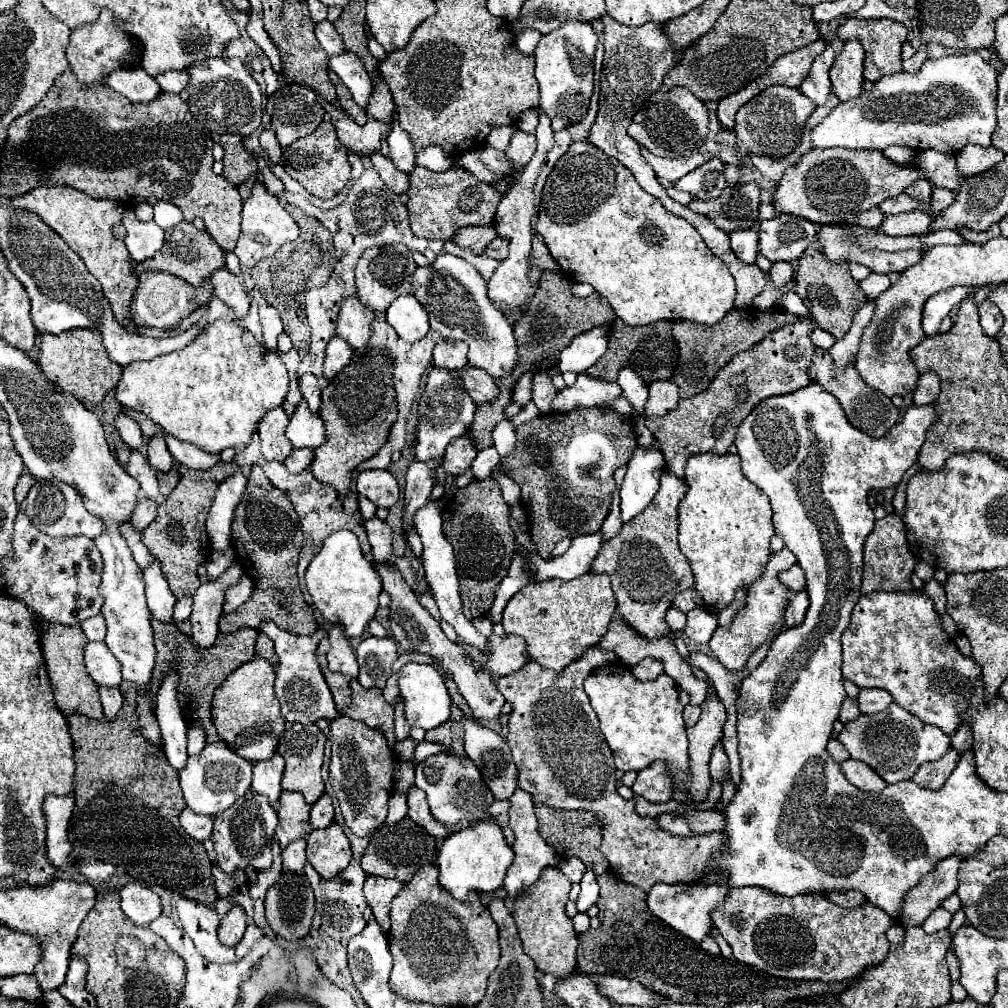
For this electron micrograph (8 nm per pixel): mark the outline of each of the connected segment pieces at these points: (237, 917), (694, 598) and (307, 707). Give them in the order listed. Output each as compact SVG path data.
M231 909L219 925L219 939L223 945L235 945L245 931L245 911L243 909Z
M687 589L687 591L679 593L679 595L673 599L673 607L681 609L683 613L689 613L689 611L695 609L695 607L703 607L703 605L701 605L701 595L699 595L695 589Z
M261 623L259 627L265 635L269 635L275 643L275 651L279 655L277 665L277 681L275 681L275 695L281 703L281 713L287 721L295 723L315 723L317 719L337 719L341 713L337 713L335 701L331 697L331 691L327 687L327 681L319 669L315 651L319 637L301 637L291 635L283 629L279 629L275 623Z

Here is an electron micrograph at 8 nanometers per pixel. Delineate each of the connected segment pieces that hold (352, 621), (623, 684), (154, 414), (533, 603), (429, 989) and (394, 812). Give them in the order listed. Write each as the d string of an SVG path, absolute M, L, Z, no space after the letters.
M337 531L329 535L323 541L321 551L307 567L307 591L315 607L329 623L341 625L347 637L359 637L373 619L379 607L381 589L383 585L379 573L375 571L373 563L361 555L359 541L351 531Z
M613 663L595 669L585 679L585 693L599 717L601 733L613 751L615 765L621 771L637 771L661 759L669 763L675 787L685 789L689 779L688 737L683 723L683 705L679 703L677 685L669 675L659 675L655 681L637 681L629 667Z
M221 317L197 335L185 349L159 355L151 361L137 361L123 369L121 381L117 383L117 401L123 407L135 409L147 415L151 421L161 425L169 435L179 441L187 441L209 453L221 453L227 447L243 449L249 445L251 435L257 431L259 421L273 407L283 405L289 391L287 369L279 359L277 351L265 349L255 337L231 317Z
M585 573L571 581L547 579L541 583L529 583L515 593L503 611L501 623L509 635L521 635L527 641L527 651L533 661L561 671L581 657L589 645L601 641L607 633L615 605L611 581L603 573Z
M435 863L419 869L415 877L403 885L401 893L391 903L391 929L389 929L389 949L393 955L393 969L389 977L389 987L409 1001L433 1003L433 1005L457 1005L467 1007L483 999L487 989L487 979L499 961L499 931L491 919L487 907L479 901L477 893L469 893L467 901L457 901L445 891L439 881L439 869Z
M393 793L388 802L388 814L385 820L385 825L393 825L401 821L407 816L408 805L406 795Z

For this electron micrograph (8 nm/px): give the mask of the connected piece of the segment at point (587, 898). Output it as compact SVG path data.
M593 869L585 871L583 881L579 885L581 885L581 893L579 893L579 899L577 899L577 910L578 912L586 913L597 902L599 897L597 875L593 873Z

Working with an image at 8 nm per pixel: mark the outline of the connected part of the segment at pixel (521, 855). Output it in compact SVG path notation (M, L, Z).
M515 789L513 797L511 797L511 807L509 807L509 827L515 833L515 843L513 843L513 851L515 851L515 861L507 871L505 877L505 891L509 901L515 901L517 895L521 895L521 891L529 889L540 876L542 870L547 866L558 866L561 857L555 853L550 845L543 841L543 837L537 833L537 819L535 819L535 805L533 805L533 797L531 793L525 793L523 789Z

